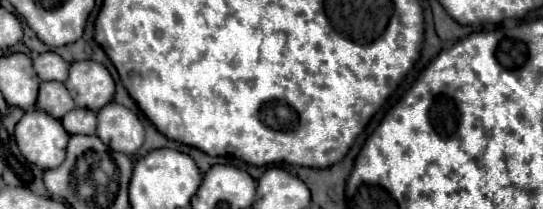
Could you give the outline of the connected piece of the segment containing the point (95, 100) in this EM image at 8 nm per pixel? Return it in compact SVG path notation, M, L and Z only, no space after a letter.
M76 61L70 65L66 87L76 101L76 107L100 111L114 97L114 79L110 71L96 61Z

